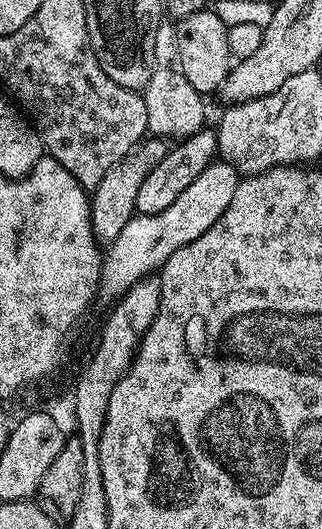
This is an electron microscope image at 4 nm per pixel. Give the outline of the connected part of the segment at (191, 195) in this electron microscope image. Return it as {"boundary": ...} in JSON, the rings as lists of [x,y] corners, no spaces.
{"boundary":[[[216,160],[185,188],[185,192],[181,192],[181,196],[177,196],[177,200],[173,200],[173,204],[169,204],[169,208],[165,208],[165,212],[136,214],[102,255],[98,293],[108,300],[119,298],[140,278],[154,275],[177,248],[193,244],[197,236],[209,232],[209,228],[221,220],[221,212],[229,208],[229,200],[233,200],[233,192],[237,192],[240,181],[241,175],[231,163]]]}

